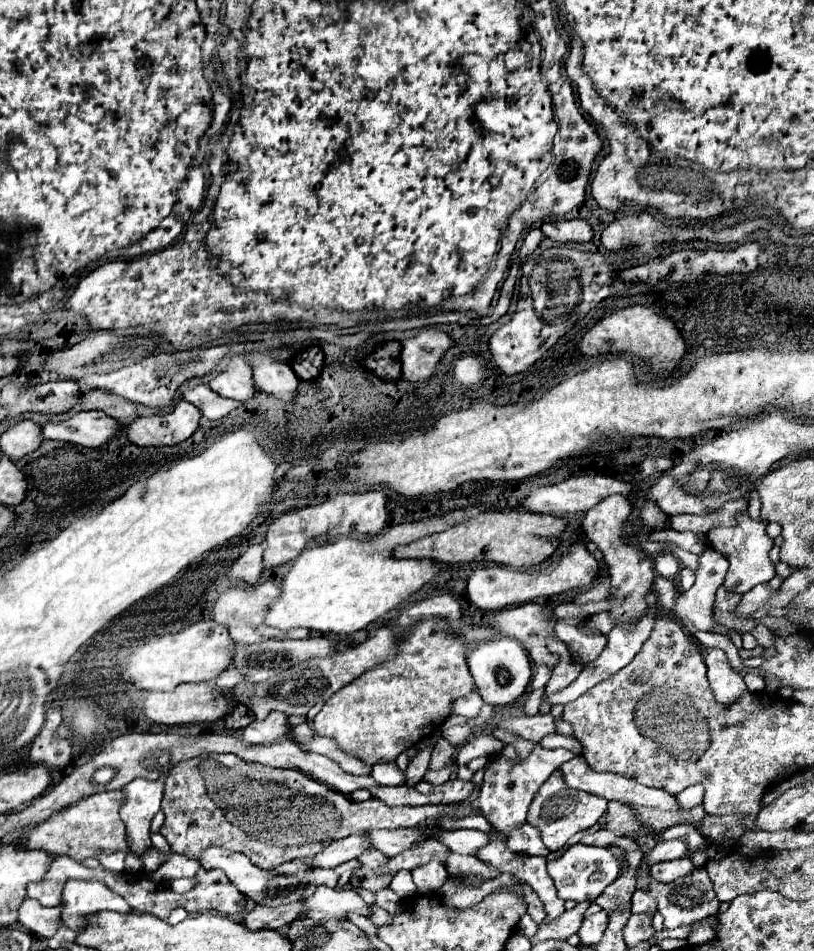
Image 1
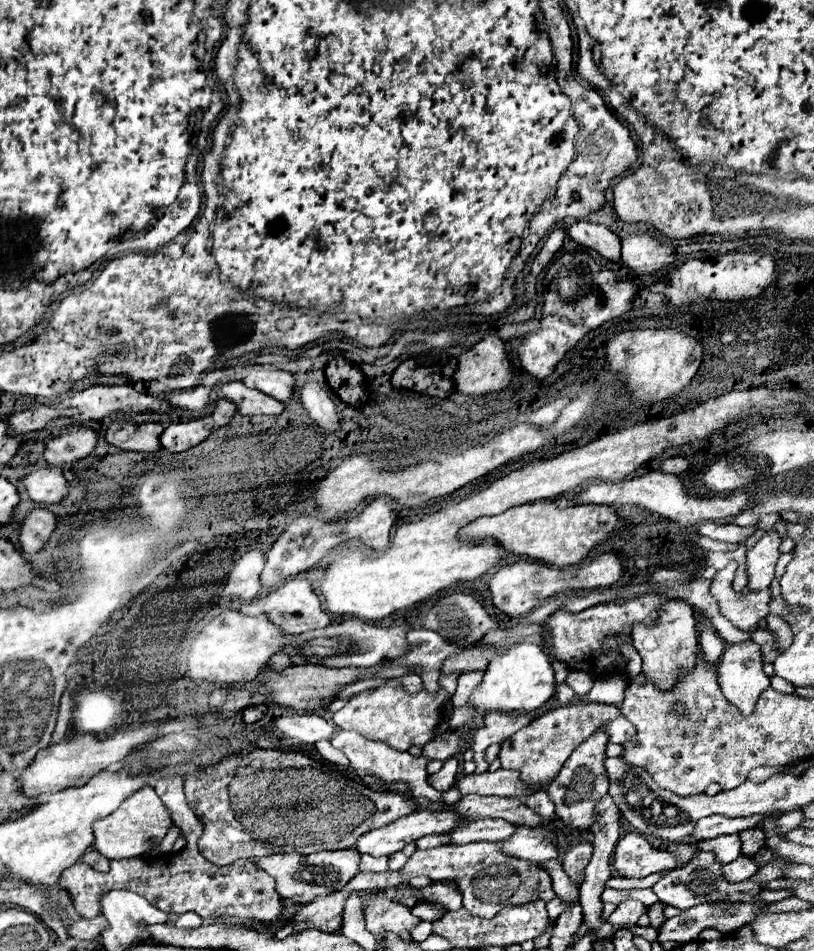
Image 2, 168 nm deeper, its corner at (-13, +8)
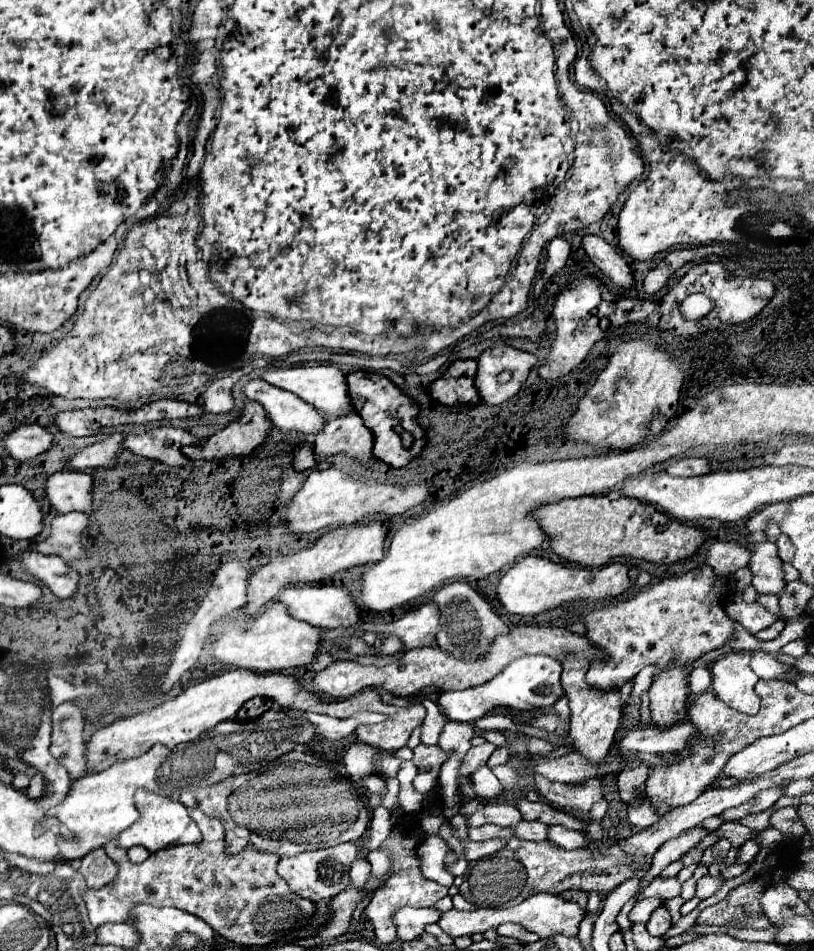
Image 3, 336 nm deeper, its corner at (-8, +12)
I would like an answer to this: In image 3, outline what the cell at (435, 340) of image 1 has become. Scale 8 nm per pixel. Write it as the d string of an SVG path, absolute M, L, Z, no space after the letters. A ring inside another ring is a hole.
M497 343L491 349L485 349L477 359L477 375L475 389L481 397L481 403L499 405L511 399L521 385L525 383L529 369L537 365L537 357L509 345ZM501 371L511 371L511 379L507 383L499 383Z

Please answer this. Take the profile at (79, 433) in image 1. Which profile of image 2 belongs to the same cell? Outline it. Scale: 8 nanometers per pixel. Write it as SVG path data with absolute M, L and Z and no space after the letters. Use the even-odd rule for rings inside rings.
M112 423L106 431L106 441L122 451L140 451L140 453L158 453L160 435L164 431L162 423Z

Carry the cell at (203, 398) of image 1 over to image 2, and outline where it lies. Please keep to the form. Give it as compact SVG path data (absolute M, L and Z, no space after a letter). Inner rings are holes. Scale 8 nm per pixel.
M234 381L228 385L222 385L222 395L238 405L240 415L268 415L278 417L284 411L284 403L278 399L272 399L256 389L248 389L242 381Z

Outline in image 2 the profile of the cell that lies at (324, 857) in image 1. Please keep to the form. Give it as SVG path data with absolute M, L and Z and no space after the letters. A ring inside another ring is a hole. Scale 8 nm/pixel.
M414 811L412 815L404 815L380 829L370 831L368 835L362 835L356 841L356 851L372 857L388 857L420 837L448 833L452 827L464 827L464 823L468 821L460 819L456 811Z

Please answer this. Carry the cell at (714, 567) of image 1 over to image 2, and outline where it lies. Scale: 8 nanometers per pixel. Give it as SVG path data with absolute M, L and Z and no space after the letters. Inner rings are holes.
M729 563L723 570L714 575L712 583L712 595L716 597L720 605L720 613L738 629L742 631L756 631L758 623L766 619L768 615L768 603L770 603L770 591L758 591L758 593L742 593L738 595L732 589L738 564Z

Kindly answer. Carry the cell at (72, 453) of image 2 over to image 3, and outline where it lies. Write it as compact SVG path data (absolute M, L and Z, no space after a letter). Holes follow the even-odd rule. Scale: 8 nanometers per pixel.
M121 433L105 435L105 439L87 445L83 451L67 457L67 467L75 471L83 471L89 467L111 467L115 455L123 449L121 441L123 441Z

